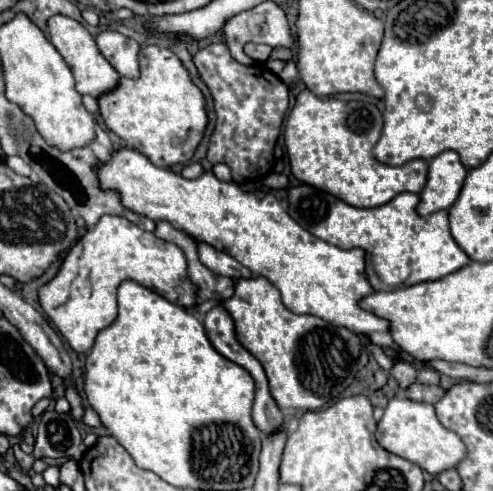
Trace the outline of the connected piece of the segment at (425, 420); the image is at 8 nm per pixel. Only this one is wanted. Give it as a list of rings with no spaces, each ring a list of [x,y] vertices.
[[[394,397],[388,401],[384,415],[378,421],[376,441],[386,451],[416,463],[420,469],[424,469],[432,475],[438,475],[444,469],[456,467],[466,455],[466,447],[464,447],[462,439],[438,421],[432,405],[416,403],[416,401],[410,401],[404,397]]]

